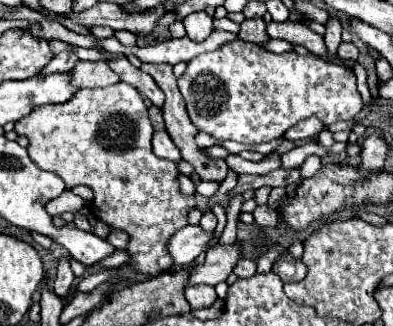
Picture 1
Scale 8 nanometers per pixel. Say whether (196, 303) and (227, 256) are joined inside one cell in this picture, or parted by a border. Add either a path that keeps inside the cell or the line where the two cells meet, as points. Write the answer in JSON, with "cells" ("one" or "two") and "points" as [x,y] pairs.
{"cells":"two","points":[[186,287],[192,287],[193,285],[202,284],[214,286]]}

